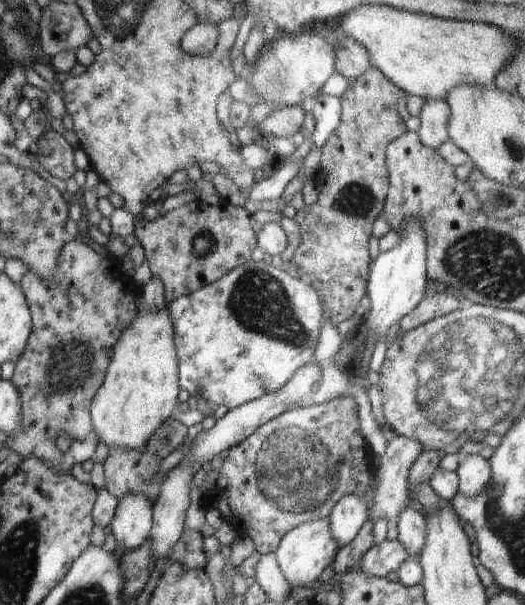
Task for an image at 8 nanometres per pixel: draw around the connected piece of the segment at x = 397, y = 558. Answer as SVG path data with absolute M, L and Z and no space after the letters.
M385 539L368 549L361 558L361 569L369 575L385 577L387 573L398 570L401 563L409 558L407 549L398 539Z

